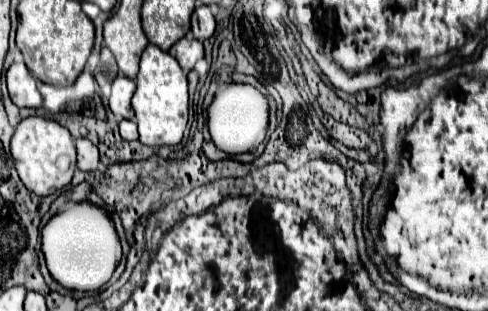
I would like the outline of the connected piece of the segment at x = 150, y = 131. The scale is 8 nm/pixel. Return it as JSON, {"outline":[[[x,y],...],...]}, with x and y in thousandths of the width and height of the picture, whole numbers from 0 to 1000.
{"outline":[[[303,141],[287,186],[287,232],[279,244],[279,296],[270,309],[287,457],[299,469],[365,463],[385,392],[385,257],[361,186]]]}

